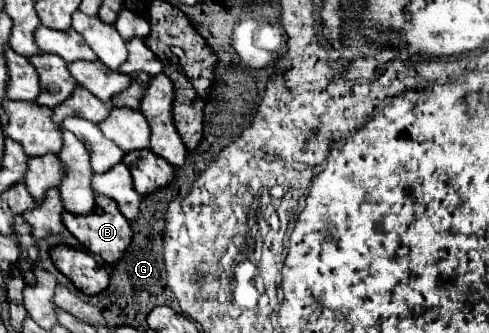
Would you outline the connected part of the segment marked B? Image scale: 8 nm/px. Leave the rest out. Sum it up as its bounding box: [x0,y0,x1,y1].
[64,194,132,264]

